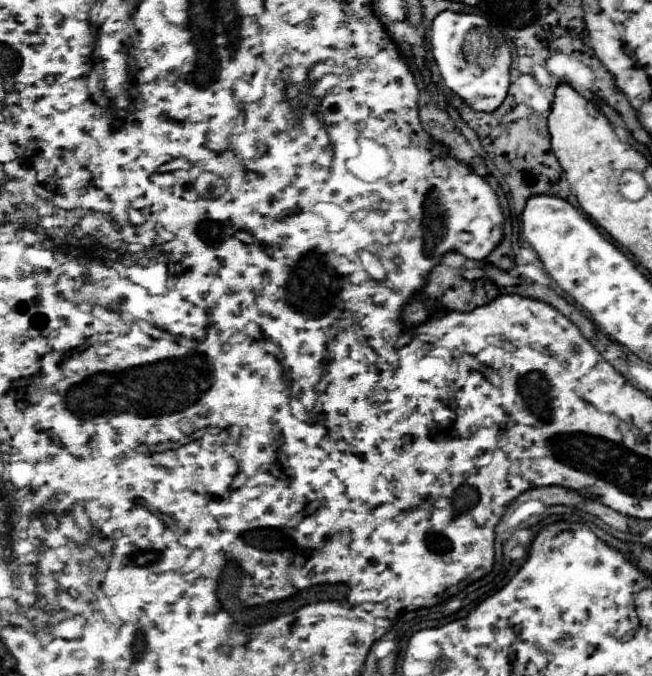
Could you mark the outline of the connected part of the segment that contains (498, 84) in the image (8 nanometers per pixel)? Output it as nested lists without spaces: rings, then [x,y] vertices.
[[[443,11],[431,25],[431,53],[443,83],[469,109],[493,113],[507,97],[511,49],[505,37],[481,15]]]

